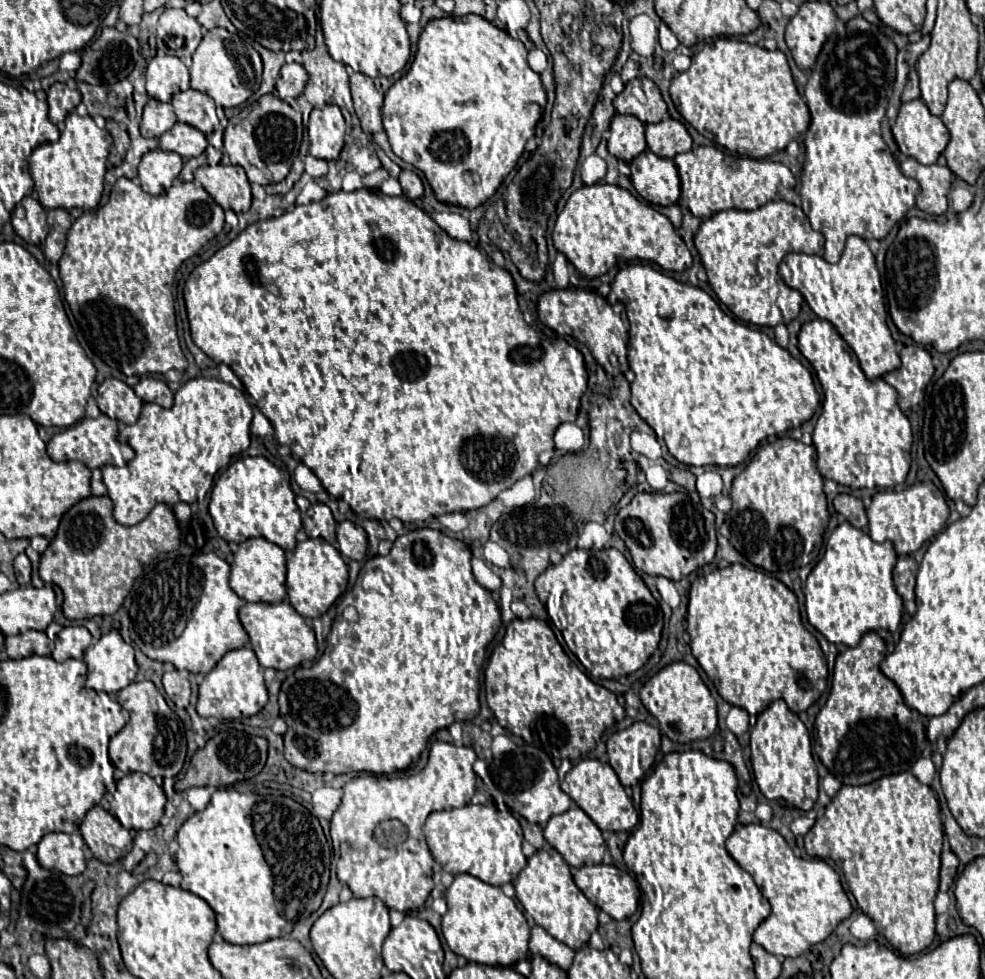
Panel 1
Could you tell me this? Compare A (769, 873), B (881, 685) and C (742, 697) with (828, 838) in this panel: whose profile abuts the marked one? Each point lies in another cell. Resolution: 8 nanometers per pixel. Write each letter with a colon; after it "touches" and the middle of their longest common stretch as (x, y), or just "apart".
A: touches (815, 857)
B: touches (875, 780)
C: apart

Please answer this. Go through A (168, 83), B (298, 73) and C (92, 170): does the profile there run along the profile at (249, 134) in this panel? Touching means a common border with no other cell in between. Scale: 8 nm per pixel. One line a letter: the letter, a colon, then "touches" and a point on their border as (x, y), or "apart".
A: apart
B: touches (280, 97)
C: apart

